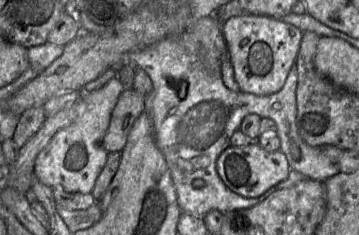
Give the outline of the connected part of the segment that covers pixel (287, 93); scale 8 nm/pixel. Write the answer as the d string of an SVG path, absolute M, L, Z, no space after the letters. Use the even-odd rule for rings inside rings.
M189 24L189 29L181 32L180 34L177 34L174 36L169 36L168 38L165 38L152 46L144 47L144 48L138 49L138 50L130 53L128 59L135 67L142 68L144 71L146 71L146 73L148 74L148 76L152 80L153 89L149 94L147 94L145 96L145 111L150 115L151 120L153 122L155 142L156 142L156 145L159 148L159 150L162 152L162 154L166 160L166 163L169 167L171 177L172 177L172 180L173 180L173 183L175 186L176 194L177 194L178 205L179 205L182 212L192 214L196 217L204 217L209 211L214 210L214 209L225 214L229 211L253 207L256 204L262 202L264 199L266 199L267 193L269 196L269 193L272 193L273 191L276 192L276 190L280 190L282 188L287 187L287 181L289 180L289 178L291 176L292 170L295 170L297 172L304 174L307 178L318 180L321 182L324 182L325 180L331 178L332 176L334 176L340 172L339 165L332 163L329 159L327 159L321 153L321 151L320 151L321 147L312 147L312 146L306 144L299 135L297 125L296 125L296 116L297 116L296 88L297 88L297 81L298 81L298 74L297 74L296 66L292 67L292 69L290 70L290 72L288 74L288 77L286 79L284 86L276 93L273 93L270 95L259 96L259 95L255 95L252 93L243 92L243 91L234 92L234 91L228 89L224 85L222 78L221 78L220 69L210 70L210 69L207 69L203 65L201 57L199 55L199 42L197 41L196 37L191 32L190 24ZM248 114L257 114L261 118L268 117L268 118L271 118L272 120L274 120L274 122L276 123L276 126L277 126L276 132L277 132L278 137L280 138L280 150L286 155L289 166L291 168L291 171L290 171L287 179L285 179L284 181L271 187L269 190L264 192L261 197L254 197L254 198L244 197L244 196L241 196L241 195L231 191L223 183L223 181L219 177L217 170L216 170L216 161L217 161L220 153L223 150L225 150L227 147L231 146L230 145L230 138L232 137L233 133L239 129L243 118Z

